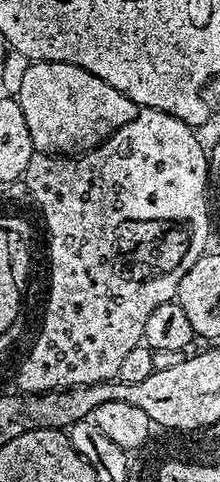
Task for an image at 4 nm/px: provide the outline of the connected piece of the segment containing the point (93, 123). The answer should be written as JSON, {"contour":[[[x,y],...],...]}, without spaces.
{"contour":[[[59,60],[32,62],[23,75],[18,95],[26,126],[30,126],[32,146],[38,152],[55,152],[58,156],[75,156],[96,148],[113,136],[126,122],[133,120],[138,106],[126,94],[114,90],[102,78],[84,68]]]}

